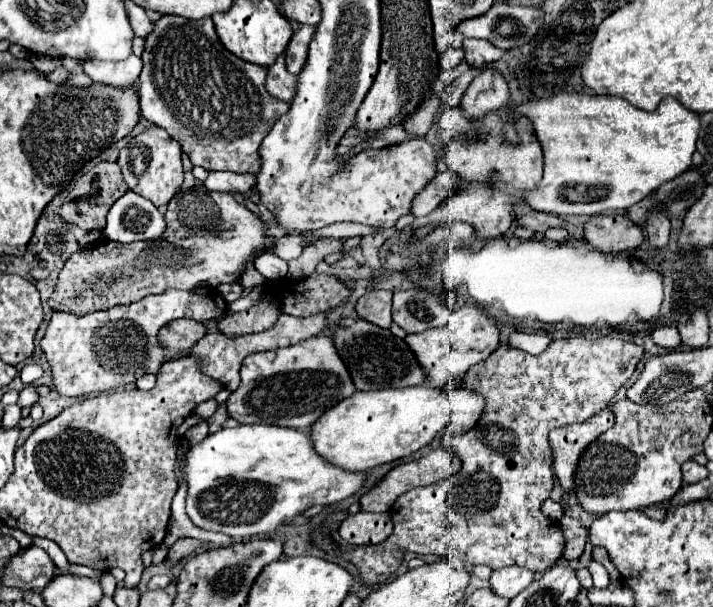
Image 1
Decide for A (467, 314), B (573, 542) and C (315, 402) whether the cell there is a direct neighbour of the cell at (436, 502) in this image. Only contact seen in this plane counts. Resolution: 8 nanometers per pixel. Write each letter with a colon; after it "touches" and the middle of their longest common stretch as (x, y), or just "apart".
A: touches (480, 361)
B: touches (562, 537)
C: apart

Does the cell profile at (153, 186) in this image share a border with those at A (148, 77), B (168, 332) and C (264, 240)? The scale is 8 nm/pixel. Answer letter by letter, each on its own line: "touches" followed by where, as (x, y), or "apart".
A: touches (169, 134)
B: apart
C: touches (171, 198)

